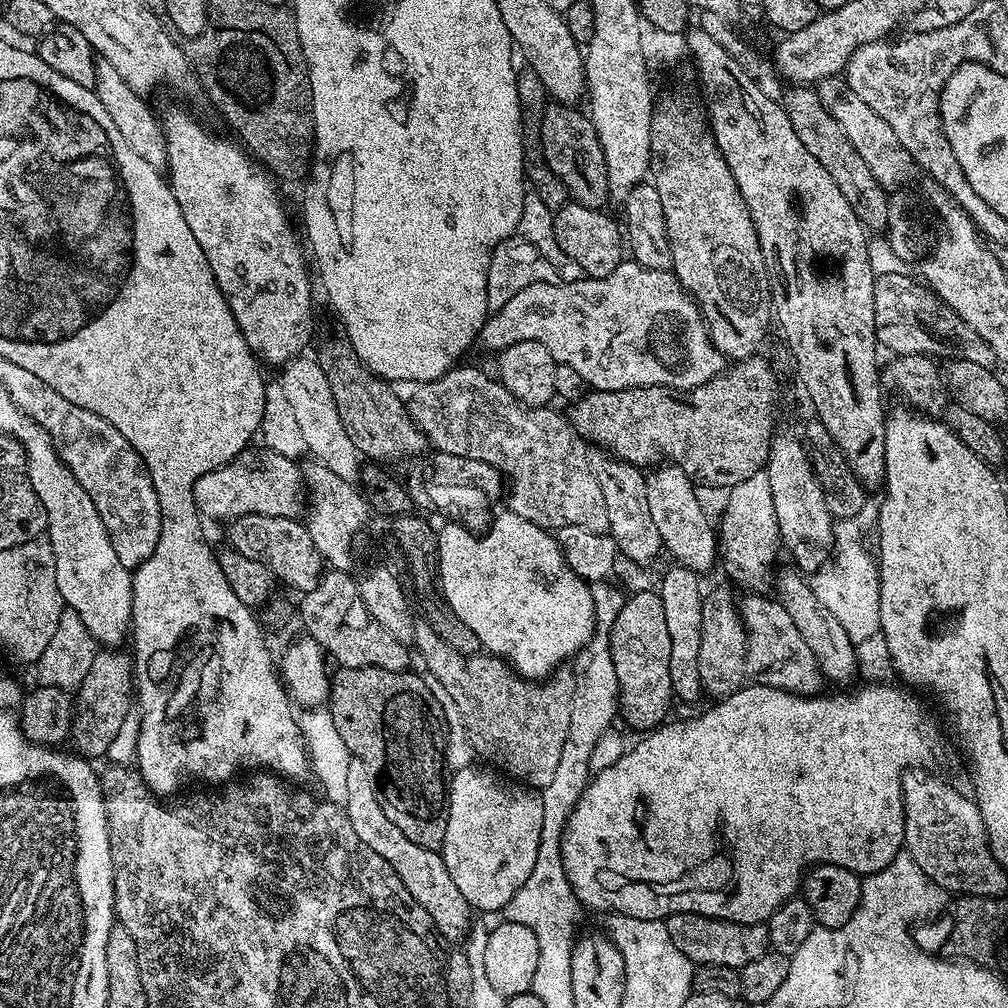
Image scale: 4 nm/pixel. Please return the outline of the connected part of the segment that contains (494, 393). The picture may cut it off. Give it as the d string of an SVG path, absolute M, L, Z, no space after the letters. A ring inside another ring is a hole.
M457 367L448 373L447 376L431 380L425 384L416 384L413 387L412 400L407 401L408 413L411 414L412 420L424 432L424 437L428 439L429 445L436 452L445 452L446 454L457 455L461 458L477 459L479 462L492 464L500 473L510 481L512 479L512 489L507 489L508 496L507 507L514 514L518 514L522 518L526 518L530 522L534 522L538 526L555 530L562 526L586 526L586 530L594 530L595 532L608 532L608 515L606 514L606 498L602 498L602 486L598 486L598 478L596 477L596 469L594 467L593 457L588 457L590 445L588 441L583 440L581 436L574 430L574 426L568 420L567 415L563 411L555 412L555 407L545 406L543 408L532 408L529 404L524 404L518 398L514 398L514 394L510 394L510 390L506 390L506 386L500 383L495 375L487 376L484 372L479 372L476 368Z

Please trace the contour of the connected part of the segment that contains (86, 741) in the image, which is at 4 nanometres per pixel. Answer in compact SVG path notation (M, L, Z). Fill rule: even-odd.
M124 650L97 651L86 678L74 692L74 719L70 733L70 744L79 755L85 758L104 756L108 747L120 736L128 711L134 708L134 660Z

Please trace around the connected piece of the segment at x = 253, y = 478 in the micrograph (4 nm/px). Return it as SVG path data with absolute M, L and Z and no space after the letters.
M249 446L226 466L210 470L210 474L202 474L202 478L194 482L194 502L200 515L209 521L231 522L243 516L296 518L306 504L306 481L297 461L274 454L274 450L263 446Z

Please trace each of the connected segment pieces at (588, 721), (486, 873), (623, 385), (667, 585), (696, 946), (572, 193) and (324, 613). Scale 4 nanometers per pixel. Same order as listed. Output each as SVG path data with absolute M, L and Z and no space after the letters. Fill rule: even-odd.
M595 581L591 585L591 597L595 604L595 634L591 636L590 642L585 648L579 650L572 660L573 692L570 712L570 729L566 736L566 743L562 746L561 761L554 770L553 781L556 784L556 808L564 808L564 818L568 821L569 815L573 812L578 798L584 792L592 773L589 768L590 755L596 746L600 736L609 730L613 718L617 717L619 709L619 688L617 686L617 674L614 669L613 656L610 654L610 634L613 632L614 621L621 613L626 596L625 593L615 584L609 581Z
M469 764L453 773L448 784L448 816L446 838L443 840L441 856L446 862L450 878L457 883L458 890L469 905L480 910L501 911L517 888L526 882L537 858L538 842L542 830L542 796L539 789L528 789L525 785L508 779L505 775L484 767Z
M628 258L605 276L581 278L569 284L534 282L518 290L506 306L495 309L484 321L478 340L493 354L514 346L514 342L542 342L557 364L578 370L585 385L597 392L650 386L687 390L710 382L726 368L726 357L712 341L708 325L704 313L680 285L675 272L647 268Z
M673 566L660 580L658 591L662 610L666 613L666 626L670 629L670 682L672 694L677 701L696 700L702 696L700 687L700 675L698 674L698 648L702 642L702 608L704 606L705 593L700 592L701 577L691 569L681 566Z
M679 912L664 920L666 928L669 930L670 939L678 950L692 960L694 965L709 964L710 966L730 966L737 970L745 968L754 958L762 958L762 954L769 951L768 929L764 924L739 924L729 920L719 920L713 916L703 916L697 912Z
M549 103L542 114L540 123L540 141L546 162L550 170L566 186L569 197L575 203L587 208L603 209L604 203L609 203L610 193L608 191L608 175L606 174L606 158L602 154L602 146L598 134L592 125L591 115L579 112L579 107L570 104Z
M325 571L320 584L314 590L303 593L300 604L300 616L304 619L304 628L311 639L320 643L329 657L337 665L345 668L381 668L395 672L409 671L409 645L403 644L390 630L385 630L379 622L374 622L366 602L362 602L360 585L351 580L348 572Z

